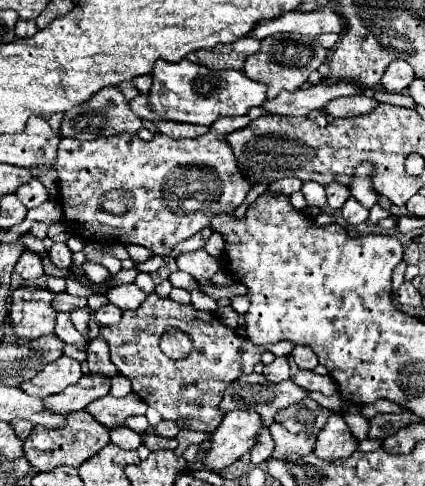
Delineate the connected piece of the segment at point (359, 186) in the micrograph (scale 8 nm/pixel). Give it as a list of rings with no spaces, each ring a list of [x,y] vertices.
[[[362,163],[356,167],[354,171],[354,181],[350,185],[350,191],[352,191],[352,197],[366,209],[372,209],[378,201],[378,193],[374,191],[372,183],[370,183],[370,177],[372,177],[372,165],[370,163]]]

